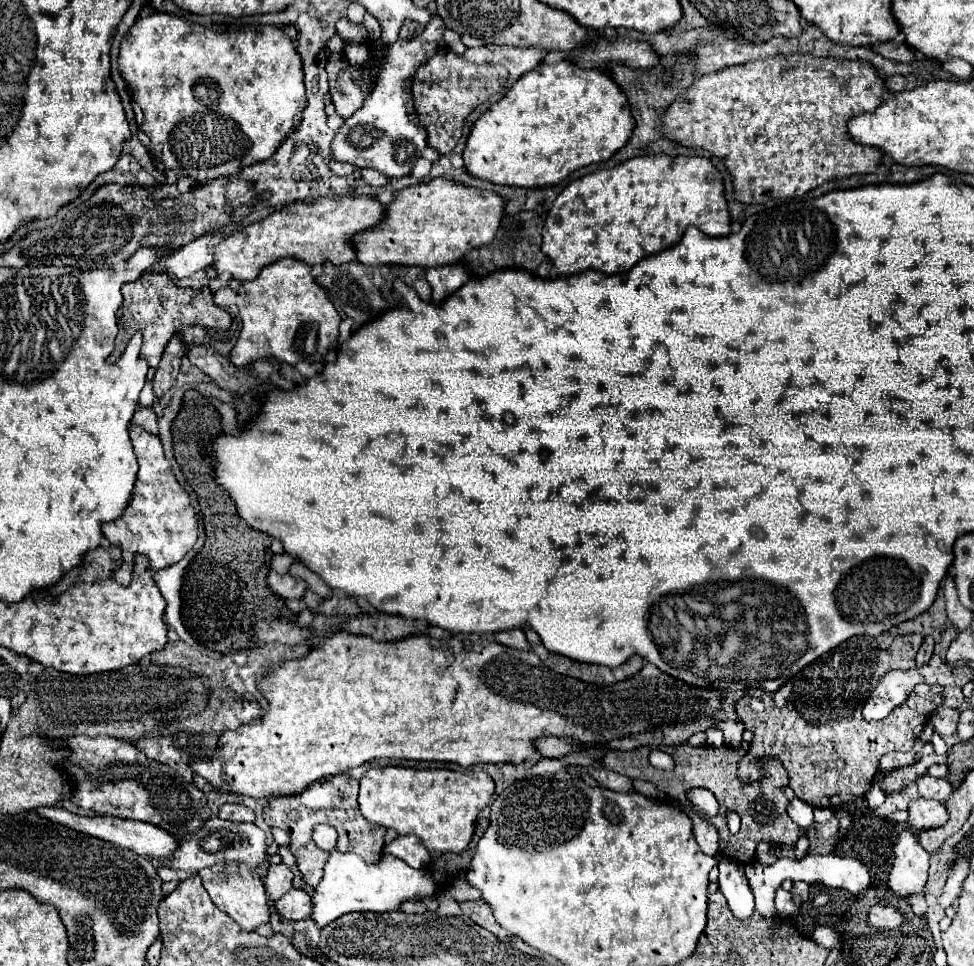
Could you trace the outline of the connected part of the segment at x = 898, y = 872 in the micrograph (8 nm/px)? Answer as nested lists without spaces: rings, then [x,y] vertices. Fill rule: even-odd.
[[[904,832],[894,846],[894,862],[888,876],[888,886],[896,896],[912,896],[924,890],[930,868],[928,852],[918,844],[912,832]]]

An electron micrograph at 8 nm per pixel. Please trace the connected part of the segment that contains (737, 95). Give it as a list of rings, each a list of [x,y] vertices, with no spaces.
[[[808,54],[758,58],[696,78],[692,88],[676,96],[676,102],[668,106],[660,132],[676,144],[702,148],[720,158],[732,176],[736,202],[764,204],[768,200],[802,197],[830,180],[874,172],[882,152],[872,146],[854,144],[846,124],[852,116],[878,108],[882,94],[884,82],[868,62],[814,58]]]

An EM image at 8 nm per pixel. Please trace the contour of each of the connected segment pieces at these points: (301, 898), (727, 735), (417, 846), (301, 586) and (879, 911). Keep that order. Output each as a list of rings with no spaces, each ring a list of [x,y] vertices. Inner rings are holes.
[[[292,888],[286,896],[282,896],[280,900],[274,902],[274,908],[276,908],[276,912],[280,914],[282,920],[298,922],[298,920],[310,918],[312,902],[310,902],[310,896],[304,890]]]
[[[720,720],[718,726],[724,732],[724,744],[738,748],[742,742],[742,732],[744,732],[744,724],[742,722],[732,722],[732,720]]]
[[[398,836],[394,842],[386,844],[384,854],[396,856],[400,860],[404,860],[408,866],[416,868],[416,870],[424,870],[430,862],[430,852],[424,848],[422,840],[418,836]]]
[[[270,572],[268,574],[268,584],[282,598],[302,598],[304,590],[306,590],[306,582],[300,580],[300,578],[294,578],[288,572],[286,574]]]
[[[872,906],[868,912],[868,926],[882,926],[886,930],[894,930],[898,926],[902,926],[904,922],[904,914],[892,906]]]

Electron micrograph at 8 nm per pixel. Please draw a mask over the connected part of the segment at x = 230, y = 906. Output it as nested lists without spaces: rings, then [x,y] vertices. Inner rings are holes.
[[[218,862],[218,864],[210,866],[210,868],[202,868],[198,872],[198,876],[202,878],[202,886],[206,888],[210,900],[216,904],[216,908],[226,912],[244,930],[254,930],[256,926],[270,922],[270,906],[268,906],[268,898],[266,898],[262,880],[246,864]]]

